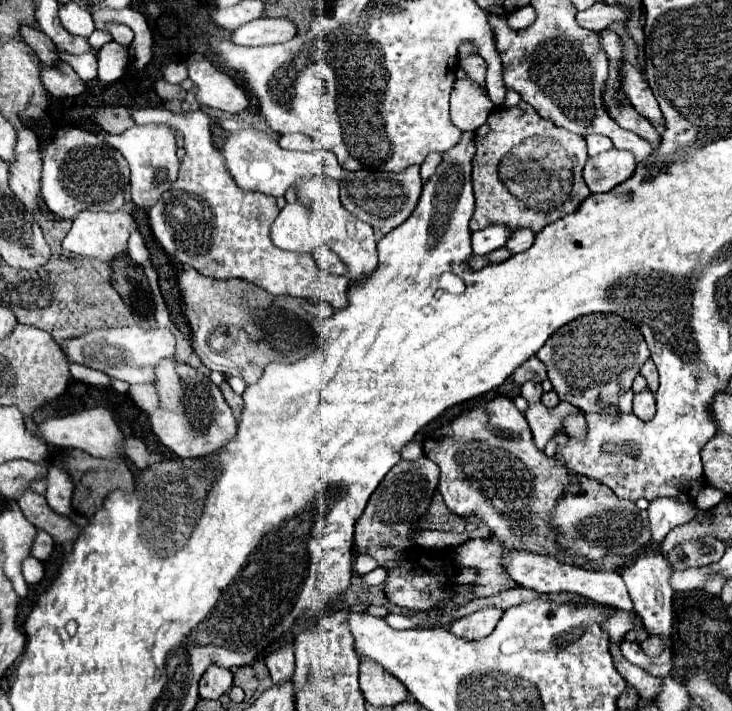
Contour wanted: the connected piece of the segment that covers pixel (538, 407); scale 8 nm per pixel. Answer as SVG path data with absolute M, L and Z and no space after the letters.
M542 402L530 404L526 410L526 420L532 428L534 444L542 452L548 444L548 440L562 430L562 420L572 416L572 414L582 414L580 408L574 408L572 404L560 402L556 408L546 408Z

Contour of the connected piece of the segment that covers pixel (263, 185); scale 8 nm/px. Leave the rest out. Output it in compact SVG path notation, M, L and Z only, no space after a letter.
M254 130L230 132L222 146L222 156L226 158L228 170L240 188L264 192L274 198L284 196L288 188L296 186L300 180L308 176L330 176L338 180L342 174L342 166L338 164L338 158L334 156L334 152L324 148L318 148L314 152L290 152L280 148L266 134L254 132Z

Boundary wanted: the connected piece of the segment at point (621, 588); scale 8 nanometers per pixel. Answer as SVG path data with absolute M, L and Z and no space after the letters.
M506 550L504 558L502 558L502 566L506 568L506 572L522 588L528 588L528 590L534 590L534 592L540 592L540 594L574 592L574 594L580 594L584 598L596 600L600 604L614 606L614 608L630 612L634 616L634 620L636 620L636 626L634 626L636 630L640 630L644 626L642 620L638 618L638 614L634 612L632 600L630 600L630 596L626 592L626 586L624 586L624 580L622 580L622 576L618 572L592 572L592 570L584 570L584 568L568 564L568 562L560 562L560 560L556 560L552 556L546 556L546 554L526 552L526 550Z

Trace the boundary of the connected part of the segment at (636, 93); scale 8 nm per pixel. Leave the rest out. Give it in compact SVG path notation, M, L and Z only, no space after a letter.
M624 64L622 66L622 88L626 92L626 96L630 96L630 104L636 108L638 114L646 116L646 120L650 120L654 126L664 126L662 120L662 110L652 94L652 90L648 88L642 72L638 72L634 66Z

